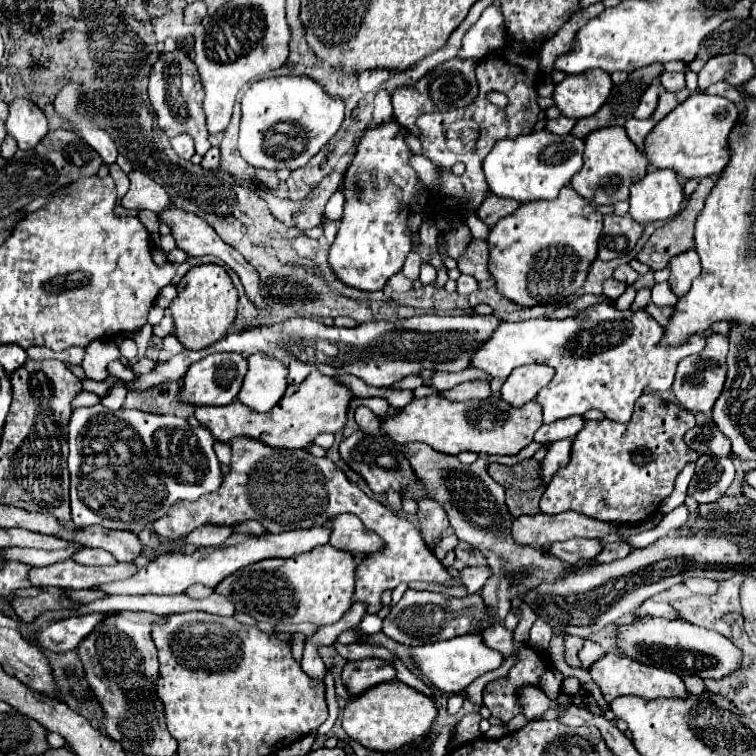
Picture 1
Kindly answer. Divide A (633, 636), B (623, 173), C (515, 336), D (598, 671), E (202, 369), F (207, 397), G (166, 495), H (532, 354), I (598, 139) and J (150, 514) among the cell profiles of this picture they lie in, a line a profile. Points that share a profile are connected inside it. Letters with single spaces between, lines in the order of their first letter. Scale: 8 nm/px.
A
B I
C H
D
E F
G J

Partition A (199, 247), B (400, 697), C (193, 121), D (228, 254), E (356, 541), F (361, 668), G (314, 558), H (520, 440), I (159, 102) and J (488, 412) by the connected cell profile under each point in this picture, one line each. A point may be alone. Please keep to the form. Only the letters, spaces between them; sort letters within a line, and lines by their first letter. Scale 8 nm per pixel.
A D
B
C I
E
F
G
H J

